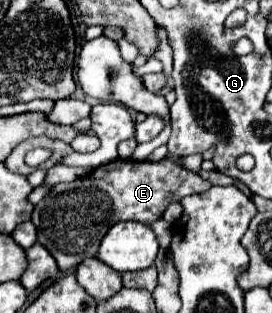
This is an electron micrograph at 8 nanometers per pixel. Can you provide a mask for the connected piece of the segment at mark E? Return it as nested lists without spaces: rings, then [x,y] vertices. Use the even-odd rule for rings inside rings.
[[[117,157],[93,169],[89,175],[71,183],[55,185],[33,211],[37,241],[55,257],[63,273],[73,271],[81,261],[95,257],[101,239],[117,221],[139,221],[151,225],[163,217],[171,201],[181,201],[187,195],[207,191],[211,183],[197,173],[191,173],[171,159],[135,161]]]

